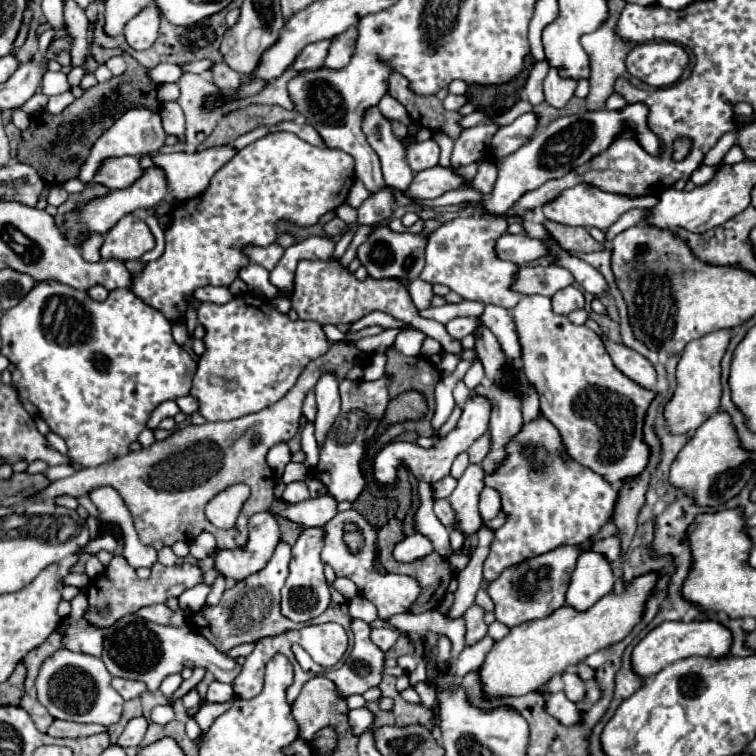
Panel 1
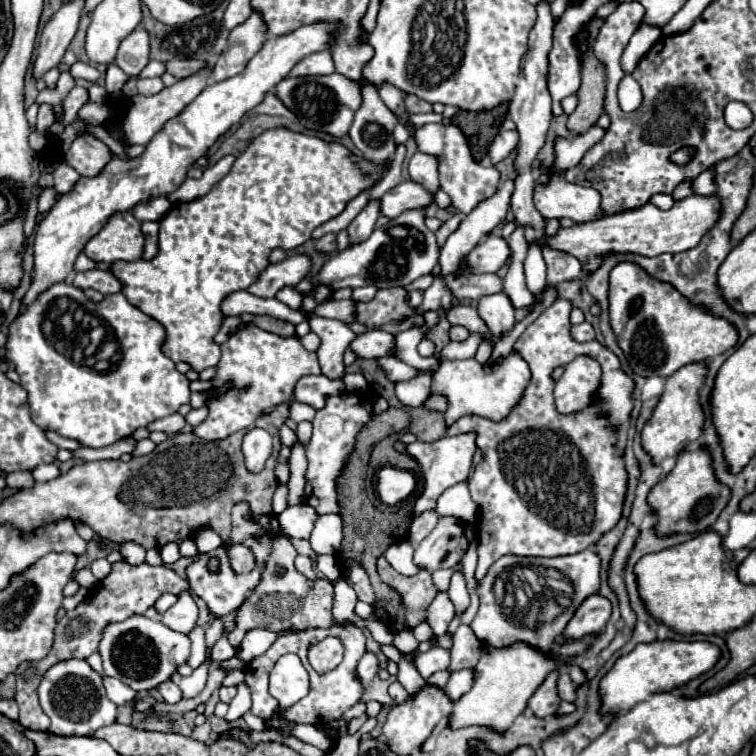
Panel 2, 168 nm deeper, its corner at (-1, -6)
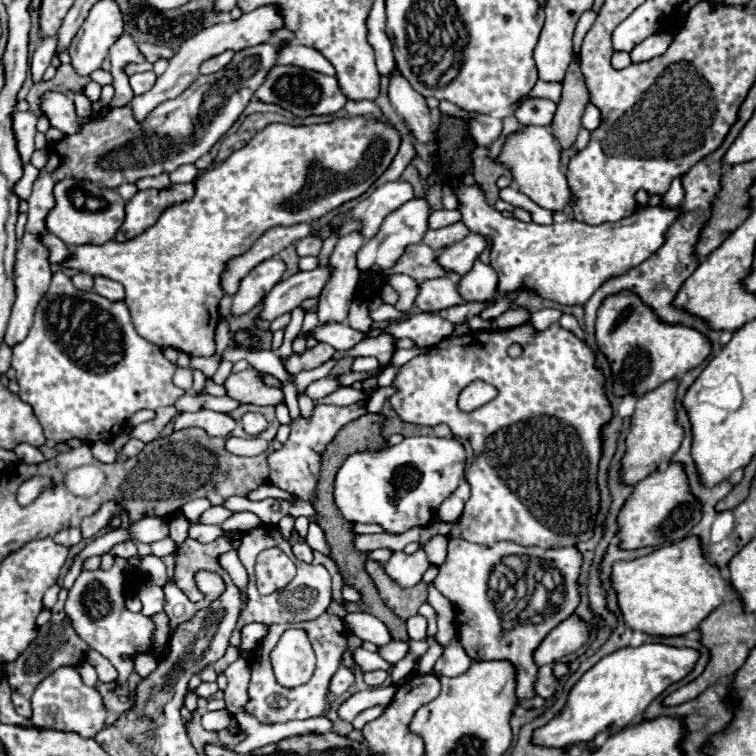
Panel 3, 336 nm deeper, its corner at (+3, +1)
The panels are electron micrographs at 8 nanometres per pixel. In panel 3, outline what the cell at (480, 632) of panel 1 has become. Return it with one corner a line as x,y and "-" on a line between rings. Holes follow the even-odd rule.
452,639
452,643
444,649
442,657
436,661
434,673
446,675
446,677
456,677
462,675
468,667
470,667
470,657
466,655
466,651
460,647
458,639

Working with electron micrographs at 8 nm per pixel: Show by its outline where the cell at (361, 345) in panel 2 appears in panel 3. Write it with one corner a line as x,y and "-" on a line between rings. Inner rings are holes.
344,321
344,323
324,323
324,325
318,325
318,327
314,327
312,331
308,331
304,337
306,337
306,339
308,339
308,337
314,337
316,341
330,343
334,349
350,349
350,347
354,347
356,343
360,343
366,335
360,333
360,331
354,331
354,329

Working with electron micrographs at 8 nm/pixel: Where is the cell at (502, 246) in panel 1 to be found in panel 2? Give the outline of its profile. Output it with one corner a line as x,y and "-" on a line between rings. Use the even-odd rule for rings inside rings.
490,234
482,244
478,244
470,254
466,254
462,266
474,274
498,272
506,264
506,260
510,260
510,256
510,244
502,236

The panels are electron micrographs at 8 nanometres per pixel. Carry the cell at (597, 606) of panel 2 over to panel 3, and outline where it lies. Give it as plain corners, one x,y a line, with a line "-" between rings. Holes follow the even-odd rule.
576,615
568,617
564,623
556,625
540,643
540,647
536,649
536,665
542,667
544,663
552,665
556,661
560,661
562,657
578,651
588,639
588,625
586,621
578,619

